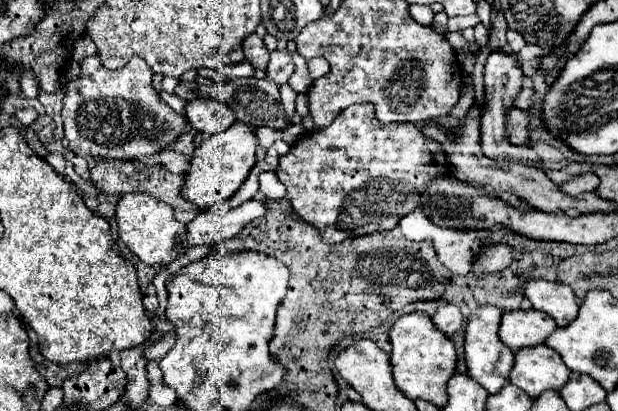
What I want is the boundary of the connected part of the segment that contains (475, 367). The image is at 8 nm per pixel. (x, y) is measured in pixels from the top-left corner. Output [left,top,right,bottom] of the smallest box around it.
[464,305,514,393]

